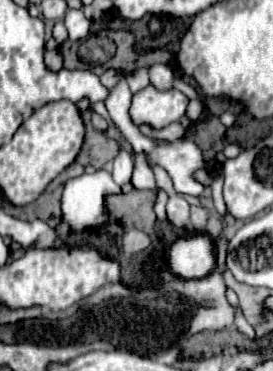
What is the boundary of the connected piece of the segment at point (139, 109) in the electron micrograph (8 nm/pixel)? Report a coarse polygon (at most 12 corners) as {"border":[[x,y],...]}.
{"border":[[152,84],[132,96],[136,126],[178,122],[188,98]]}

